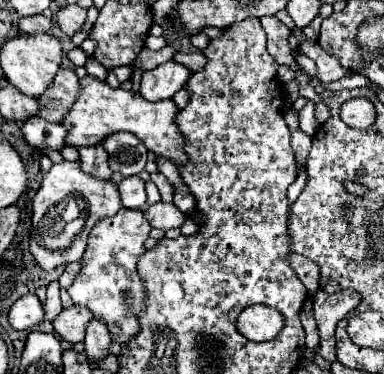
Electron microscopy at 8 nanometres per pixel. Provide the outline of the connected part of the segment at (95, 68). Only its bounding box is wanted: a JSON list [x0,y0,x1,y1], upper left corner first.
[84,57,108,81]

